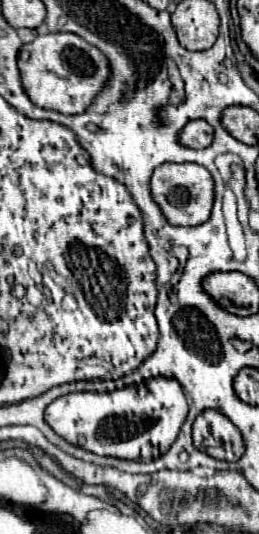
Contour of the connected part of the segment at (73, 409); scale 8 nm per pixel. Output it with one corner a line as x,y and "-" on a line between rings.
150,378
146,384
116,388
112,392
72,392
46,408
46,422
68,442
100,456
140,460
140,448
152,442
164,454
186,420
188,404
176,378

